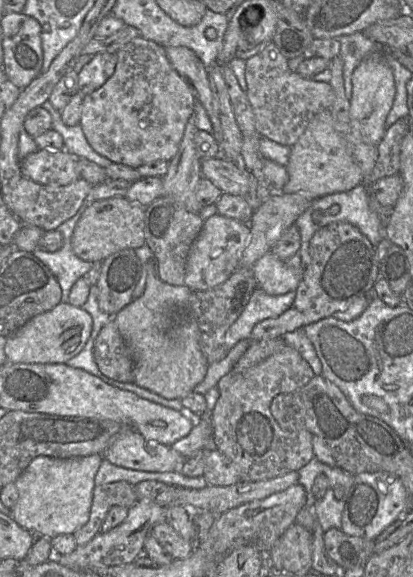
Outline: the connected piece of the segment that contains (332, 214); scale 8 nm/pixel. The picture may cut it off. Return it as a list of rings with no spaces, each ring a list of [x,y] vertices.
[[[359,184],[351,190],[315,199],[312,204],[295,220],[294,224],[298,227],[301,235],[301,248],[297,252],[297,254],[301,256],[301,261],[306,264],[310,262],[309,245],[315,232],[321,227],[334,222],[347,222],[357,227],[375,248],[381,239],[385,237],[385,222],[370,208],[366,185]]]

